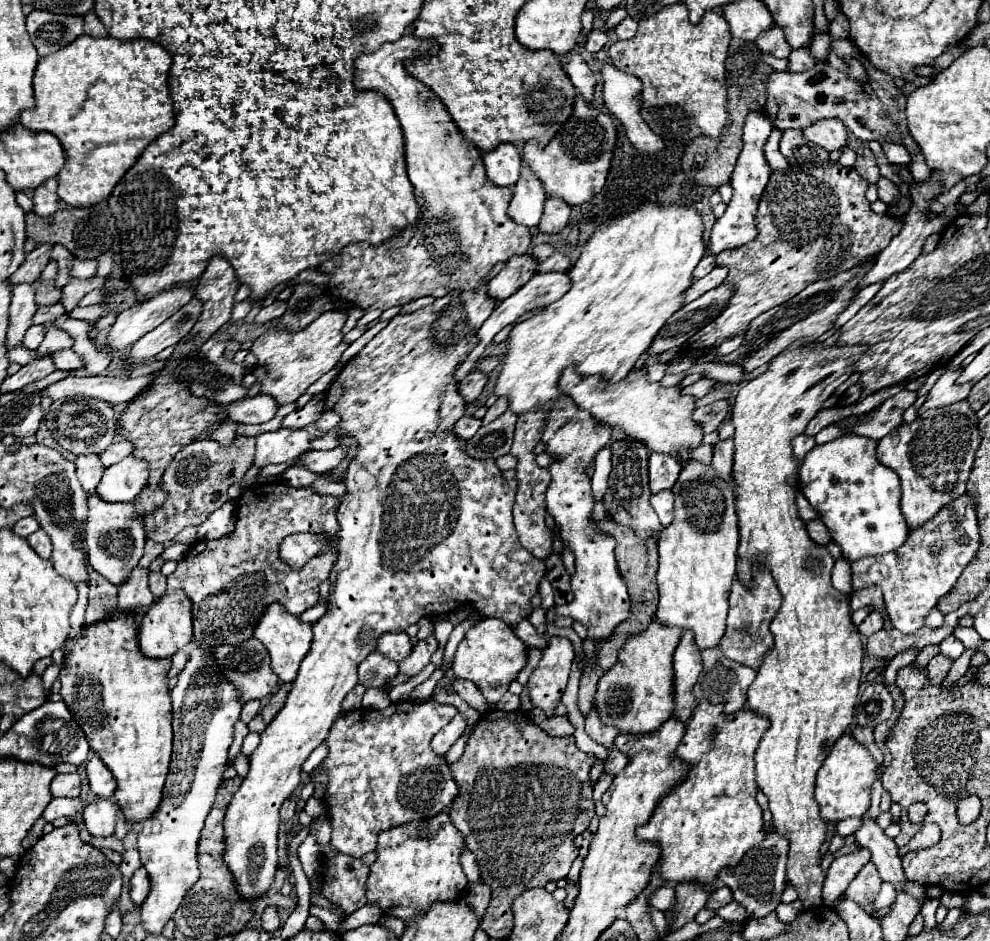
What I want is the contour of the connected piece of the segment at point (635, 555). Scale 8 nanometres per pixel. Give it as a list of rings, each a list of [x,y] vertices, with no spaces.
[[[603,520],[599,522],[599,526],[595,528],[597,532],[601,534],[607,534],[607,536],[613,536],[617,546],[615,546],[615,558],[617,558],[617,568],[619,568],[619,574],[621,578],[625,580],[627,588],[629,588],[629,598],[631,598],[631,616],[621,622],[609,640],[605,642],[599,642],[597,648],[595,648],[595,656],[597,656],[597,664],[603,668],[603,670],[609,670],[615,662],[617,662],[617,654],[623,646],[623,642],[631,636],[631,632],[641,632],[647,628],[647,624],[653,620],[655,616],[655,610],[657,610],[657,584],[655,584],[655,572],[657,572],[657,544],[655,540],[643,544],[637,540],[637,536],[633,534],[633,530],[627,530],[627,526],[619,526],[617,522],[611,522],[611,520]]]

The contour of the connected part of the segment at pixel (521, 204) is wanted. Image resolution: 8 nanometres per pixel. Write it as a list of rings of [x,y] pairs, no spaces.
[[[523,162],[521,164],[521,176],[519,182],[513,188],[513,200],[509,204],[509,218],[515,224],[523,226],[537,226],[543,214],[543,204],[547,200],[547,194],[543,190],[543,184],[539,178],[531,172],[531,168]]]

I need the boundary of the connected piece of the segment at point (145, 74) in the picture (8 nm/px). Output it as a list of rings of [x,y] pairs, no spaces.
[[[79,36],[75,42],[71,42],[71,46],[65,46],[63,50],[59,50],[59,54],[49,54],[47,58],[41,58],[35,70],[35,78],[33,78],[33,94],[35,94],[35,108],[33,110],[23,110],[23,114],[19,116],[21,124],[25,128],[31,130],[45,130],[51,132],[59,138],[63,150],[65,150],[65,158],[67,164],[65,168],[57,174],[59,180],[59,188],[57,188],[57,196],[67,206],[93,206],[99,204],[103,200],[107,200],[115,188],[115,184],[123,178],[123,174],[137,162],[137,158],[141,156],[141,152],[155,140],[159,138],[163,132],[173,128],[173,104],[171,104],[171,96],[169,96],[169,68],[171,68],[171,56],[169,52],[161,46],[155,44],[153,40],[115,40],[115,38],[91,38],[91,36]]]

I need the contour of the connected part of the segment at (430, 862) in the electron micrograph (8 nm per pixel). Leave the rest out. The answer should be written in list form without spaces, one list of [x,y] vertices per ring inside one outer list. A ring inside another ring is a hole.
[[[447,812],[379,834],[379,858],[371,866],[367,880],[367,902],[377,902],[383,914],[409,922],[415,914],[423,914],[437,900],[457,900],[469,884],[459,864],[463,848],[467,848],[465,838],[453,826]]]

